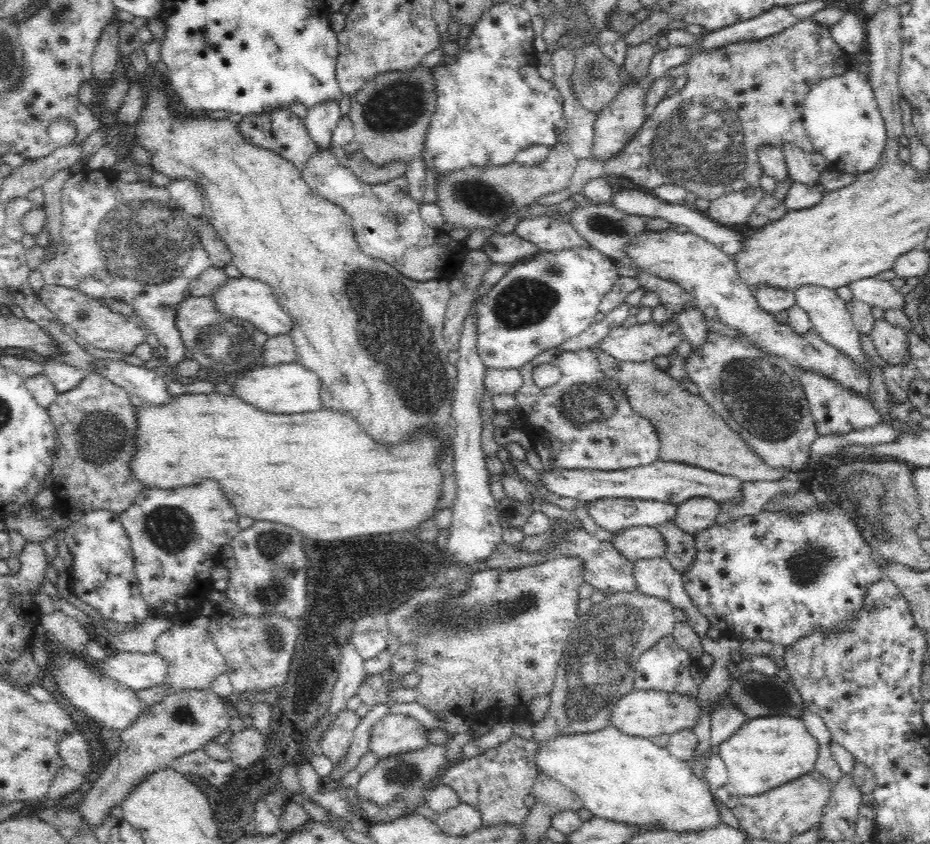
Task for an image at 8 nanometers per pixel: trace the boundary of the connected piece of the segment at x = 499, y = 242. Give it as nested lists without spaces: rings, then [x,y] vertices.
[[[488,233],[481,247],[484,254],[494,263],[504,266],[513,265],[521,258],[526,258],[540,252],[535,244],[520,238],[514,233]]]

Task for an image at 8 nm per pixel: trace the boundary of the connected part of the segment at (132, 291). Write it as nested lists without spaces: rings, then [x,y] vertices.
[[[89,173],[85,180],[82,176],[71,175],[61,190],[62,232],[54,246],[54,254],[44,256],[38,267],[45,284],[57,284],[64,288],[77,288],[90,298],[123,300],[130,304],[150,333],[155,334],[158,342],[165,346],[166,378],[168,381],[187,381],[175,372],[175,366],[184,360],[187,351],[177,329],[176,309],[190,297],[188,287],[212,267],[208,252],[201,245],[197,234],[197,220],[191,218],[172,200],[166,187],[150,182],[126,182],[120,178],[106,179],[101,173]]]

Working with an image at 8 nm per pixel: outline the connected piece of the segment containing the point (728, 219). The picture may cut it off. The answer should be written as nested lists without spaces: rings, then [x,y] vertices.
[[[748,187],[738,192],[728,193],[710,201],[705,214],[710,219],[728,227],[744,224],[766,194],[768,193],[762,187]]]

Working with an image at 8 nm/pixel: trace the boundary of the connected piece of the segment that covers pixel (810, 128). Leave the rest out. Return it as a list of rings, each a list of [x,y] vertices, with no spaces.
[[[855,69],[823,79],[805,94],[803,126],[814,152],[822,154],[826,169],[858,176],[872,170],[886,146],[887,131],[869,79]]]

